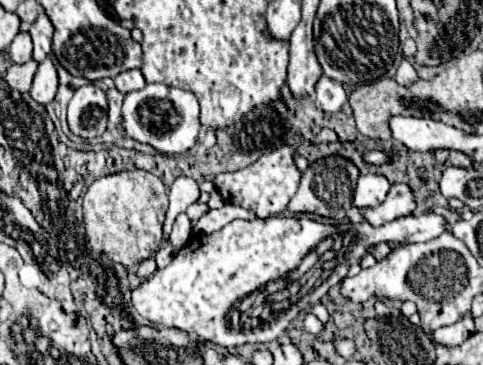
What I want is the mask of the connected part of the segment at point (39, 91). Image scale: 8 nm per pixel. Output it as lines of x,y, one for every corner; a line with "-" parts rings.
45,58
45,62
39,64
39,70
35,74
33,80
33,88
31,88
31,98
37,104
51,104
57,96
57,86
59,86
59,78
57,78
57,70
55,64
51,62
51,58

